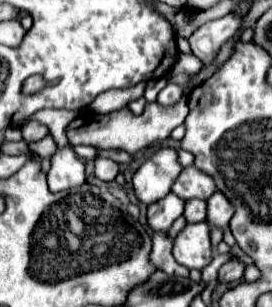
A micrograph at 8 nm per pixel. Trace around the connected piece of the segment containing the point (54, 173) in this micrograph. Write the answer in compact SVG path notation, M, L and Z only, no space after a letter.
M56 150L52 156L52 168L48 172L48 186L52 192L62 192L68 188L82 186L86 182L84 162L70 150Z

